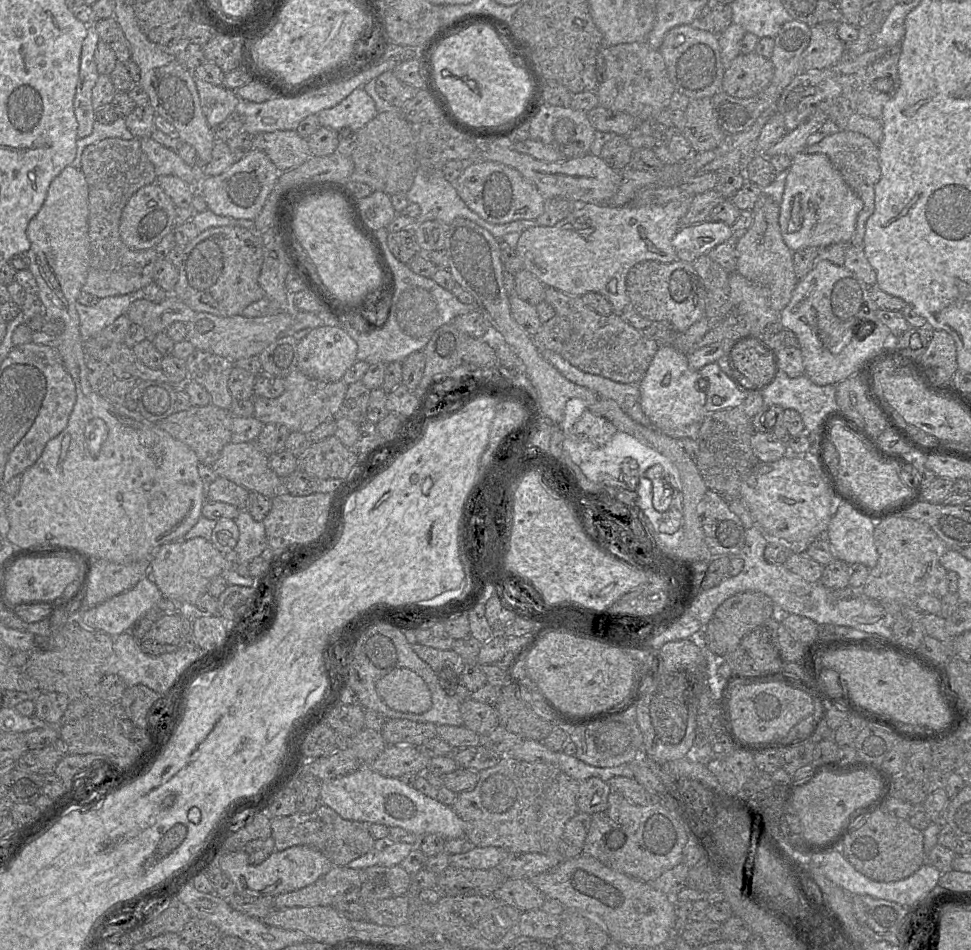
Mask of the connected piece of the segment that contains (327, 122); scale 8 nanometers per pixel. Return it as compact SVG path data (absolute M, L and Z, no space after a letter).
M359 87L336 106L321 110L317 116L322 127L334 131L349 127L359 131L377 114L374 100L363 87Z

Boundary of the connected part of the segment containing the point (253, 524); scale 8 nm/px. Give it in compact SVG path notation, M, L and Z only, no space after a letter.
M247 509L240 510L234 520L239 537L233 549L238 554L239 564L249 564L268 547L264 525L262 521L254 520Z

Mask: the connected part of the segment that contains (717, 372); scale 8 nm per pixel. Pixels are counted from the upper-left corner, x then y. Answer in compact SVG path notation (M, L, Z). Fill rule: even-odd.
M717 362L709 363L699 370L699 376L707 381L705 413L741 407L747 393L740 389L720 368Z

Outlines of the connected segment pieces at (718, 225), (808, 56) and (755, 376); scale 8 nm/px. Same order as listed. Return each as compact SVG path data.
M706 220L681 227L673 237L672 245L679 260L692 263L724 242L733 242L731 226L722 221Z
M839 22L811 27L810 43L802 55L802 70L822 70L844 59L846 44L837 34Z
M754 339L739 343L732 351L734 365L742 384L767 384L774 376L775 362L764 346Z

